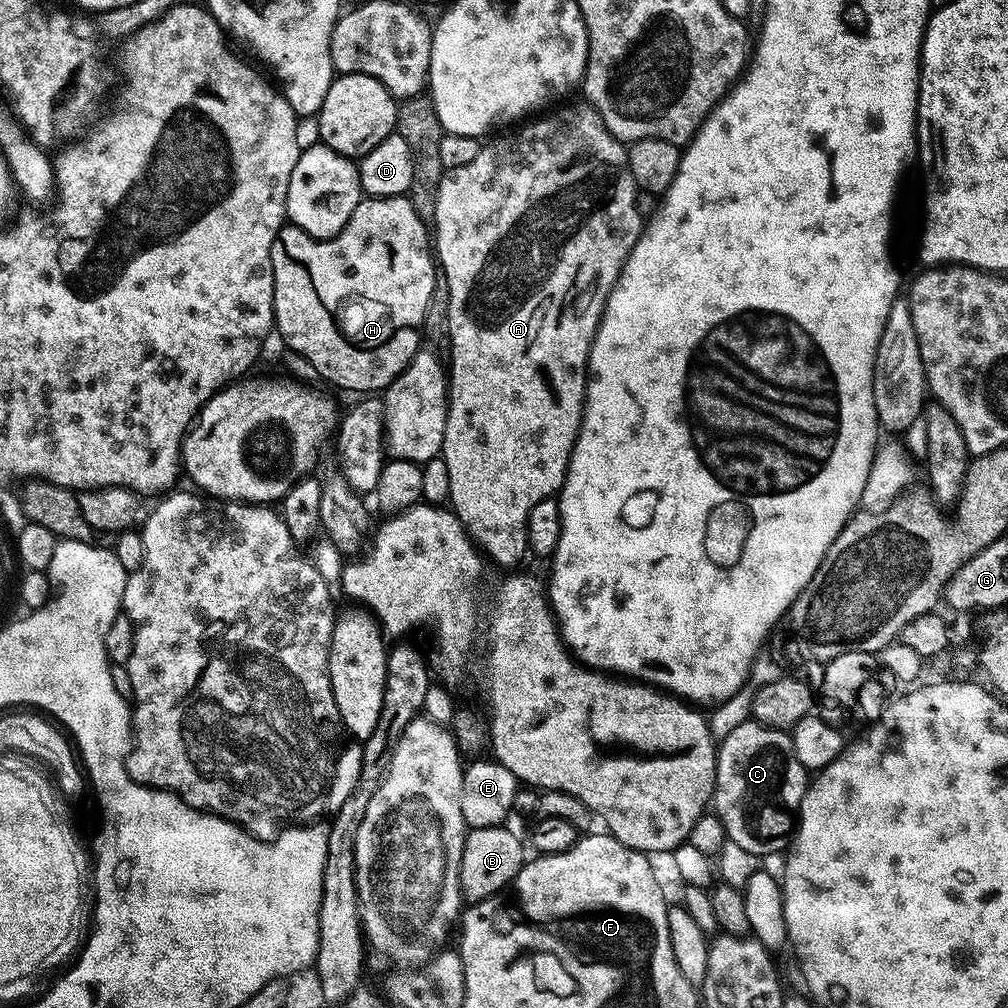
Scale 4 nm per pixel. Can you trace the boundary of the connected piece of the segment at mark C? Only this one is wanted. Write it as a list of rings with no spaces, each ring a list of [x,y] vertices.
[[[750,718],[742,726],[730,730],[730,734],[726,734],[726,738],[719,741],[716,753],[716,789],[712,791],[710,804],[731,843],[742,846],[742,850],[750,850],[750,854],[767,858],[775,852],[783,853],[789,847],[798,823],[800,803],[809,783],[809,769],[804,768],[802,762],[798,762],[791,735],[778,728],[757,724]]]

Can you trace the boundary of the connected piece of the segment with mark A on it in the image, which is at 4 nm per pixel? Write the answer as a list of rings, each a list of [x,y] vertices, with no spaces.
[[[587,102],[572,104],[569,108],[560,108],[557,112],[549,114],[545,120],[536,120],[533,124],[528,124],[525,128],[520,128],[517,132],[512,132],[509,136],[500,136],[497,140],[489,139],[481,147],[477,156],[473,158],[467,166],[458,166],[445,171],[440,179],[438,194],[436,195],[436,223],[434,225],[434,256],[442,269],[442,278],[448,283],[448,340],[452,343],[452,364],[450,360],[450,371],[448,378],[448,417],[446,418],[446,430],[444,431],[444,450],[442,459],[446,462],[446,471],[450,474],[450,501],[451,511],[456,513],[458,519],[463,522],[464,529],[469,536],[476,541],[483,553],[493,556],[500,564],[516,564],[523,558],[524,552],[529,551],[528,546],[528,519],[534,506],[538,506],[540,500],[555,497],[559,493],[560,487],[564,485],[564,479],[568,473],[568,463],[572,457],[572,451],[576,445],[576,439],[580,433],[580,423],[584,417],[584,401],[588,395],[588,381],[590,379],[589,356],[592,350],[592,343],[596,338],[596,331],[600,326],[600,320],[604,316],[604,308],[607,306],[608,295],[612,293],[612,287],[616,285],[616,279],[620,277],[620,272],[624,264],[628,261],[628,256],[635,250],[635,246],[640,241],[640,233],[643,232],[646,223],[645,217],[640,217],[640,204],[636,201],[638,189],[634,182],[634,174],[630,174],[628,165],[628,150],[621,141],[618,141],[606,130],[606,126],[600,121],[598,110]]]

